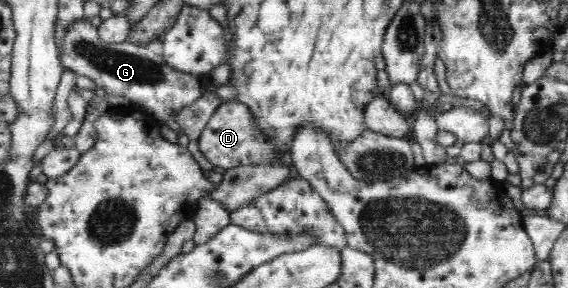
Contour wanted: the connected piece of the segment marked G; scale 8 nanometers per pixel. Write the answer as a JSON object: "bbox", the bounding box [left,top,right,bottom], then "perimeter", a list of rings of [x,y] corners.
{"bbox":[59,18,203,127],"perimeter":[[[85,18],[72,21],[62,39],[63,49],[59,56],[64,69],[89,77],[109,95],[125,96],[133,105],[143,106],[146,114],[157,124],[175,127],[173,115],[203,96],[203,86],[193,74],[170,69],[162,55],[155,55],[144,45],[129,41],[117,44],[101,42],[98,27]]]}

